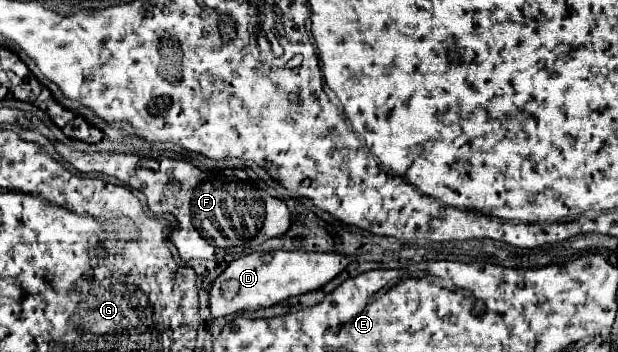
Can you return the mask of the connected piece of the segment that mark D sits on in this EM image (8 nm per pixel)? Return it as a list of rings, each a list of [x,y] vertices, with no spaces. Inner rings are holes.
[[[275,250],[253,252],[249,256],[233,260],[227,270],[213,282],[209,294],[209,308],[213,318],[229,316],[243,310],[259,310],[273,306],[291,296],[301,296],[325,286],[337,274],[341,274],[353,256],[337,252],[305,252],[305,250]]]

